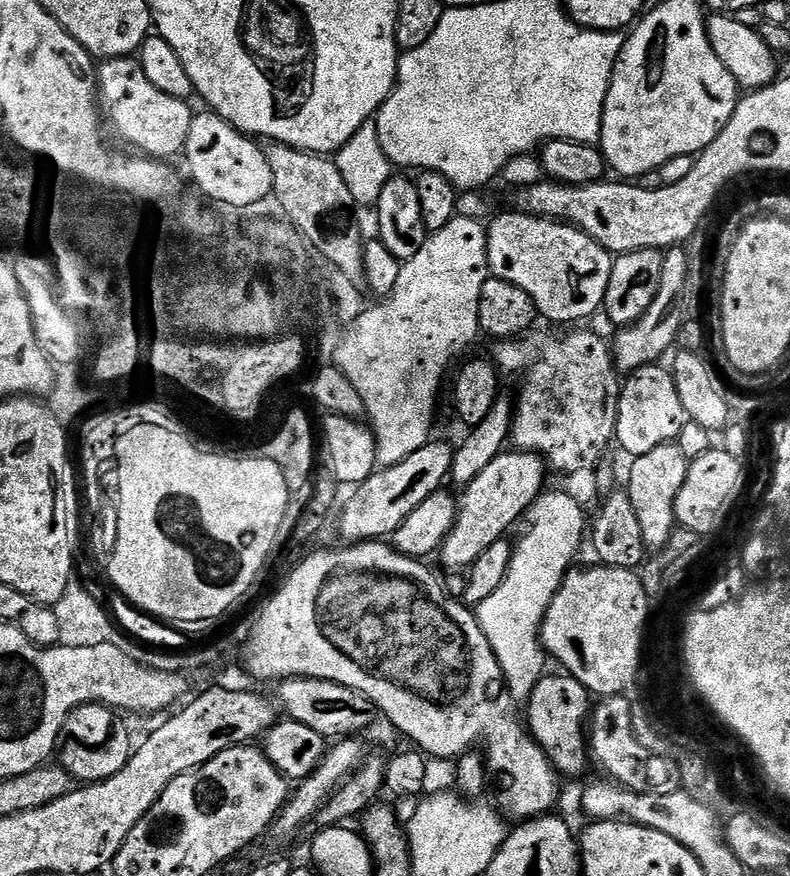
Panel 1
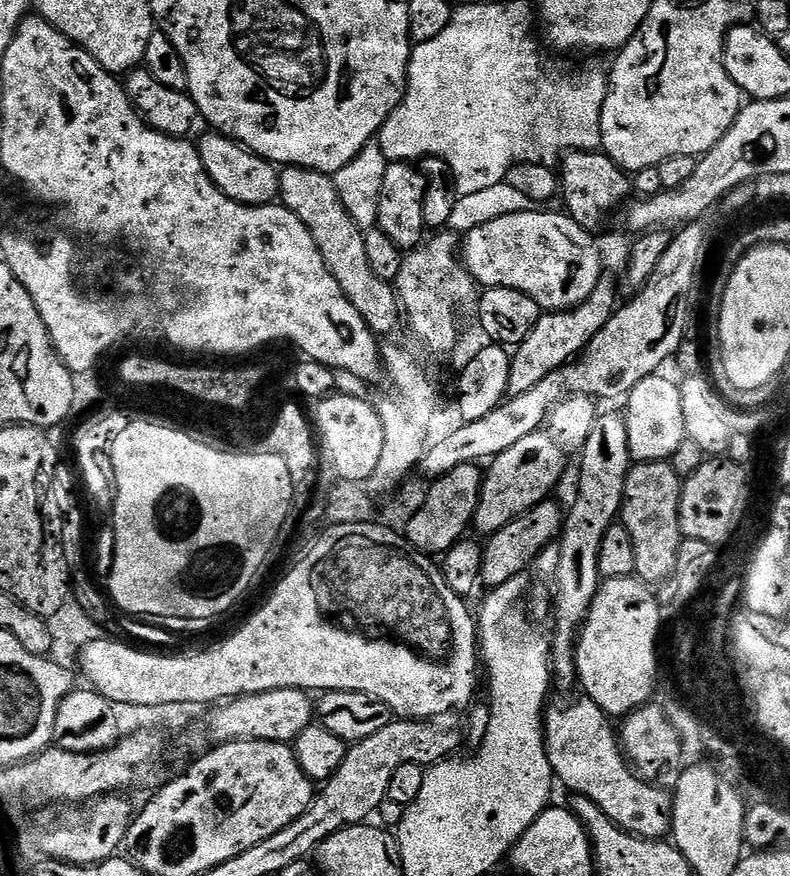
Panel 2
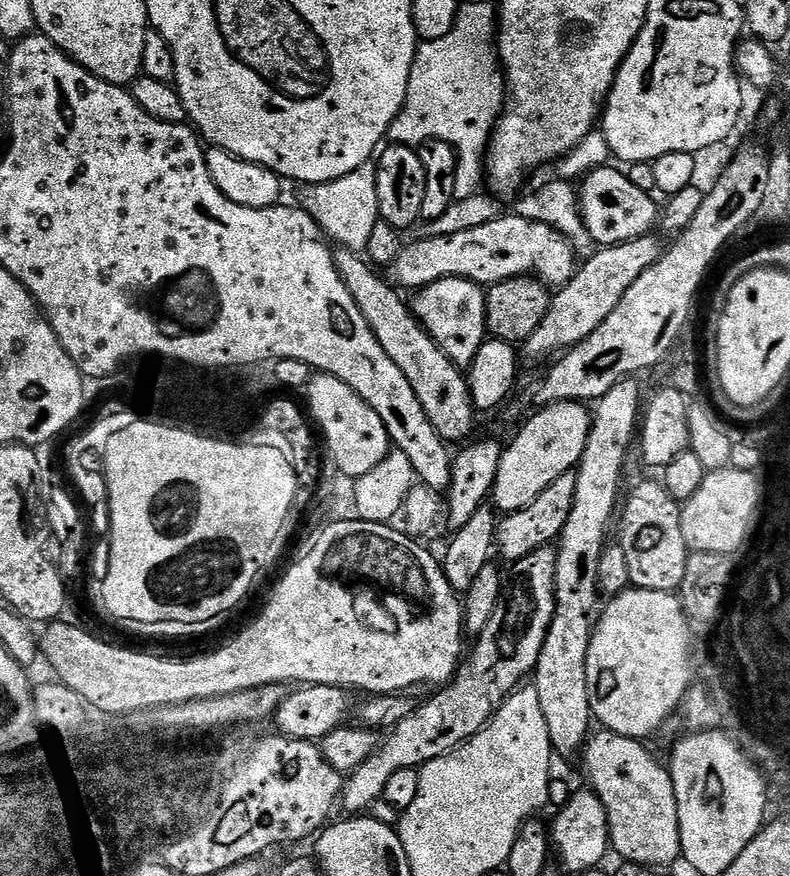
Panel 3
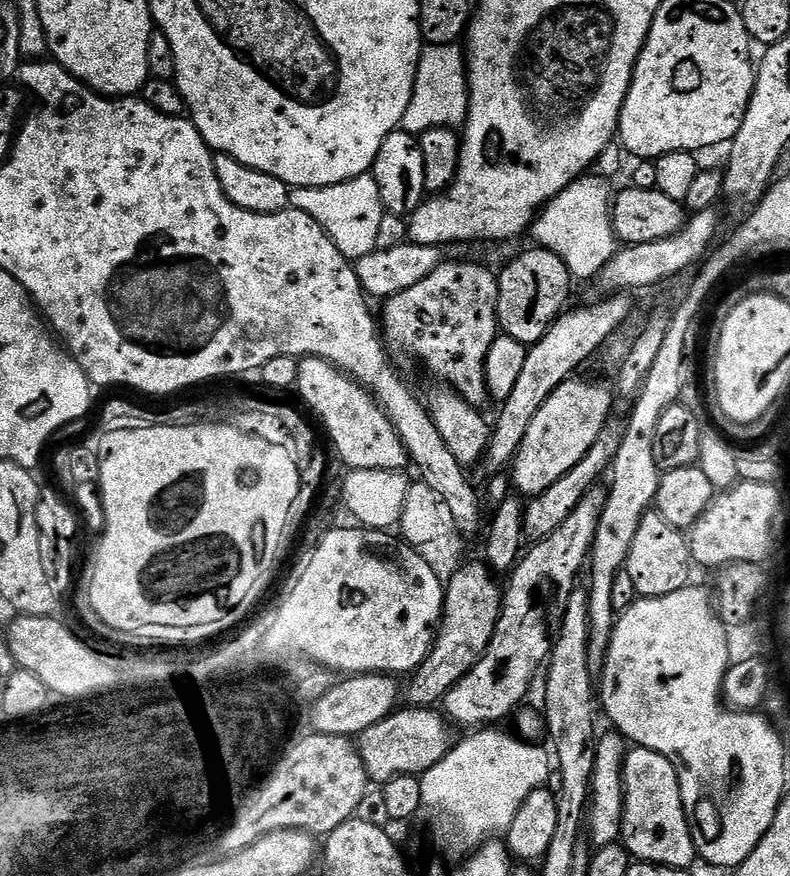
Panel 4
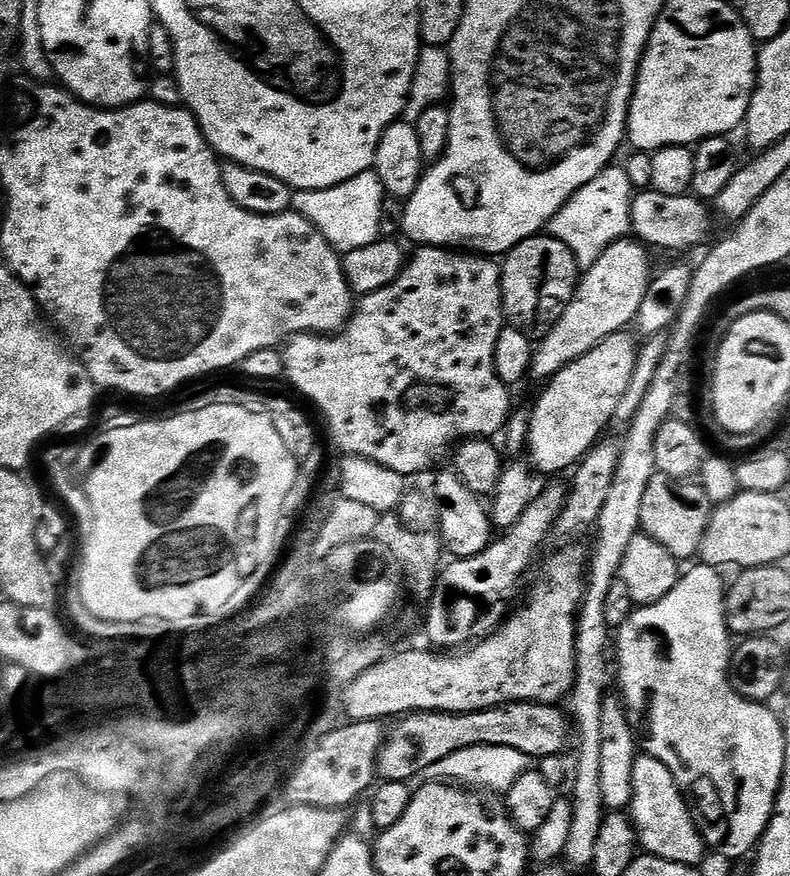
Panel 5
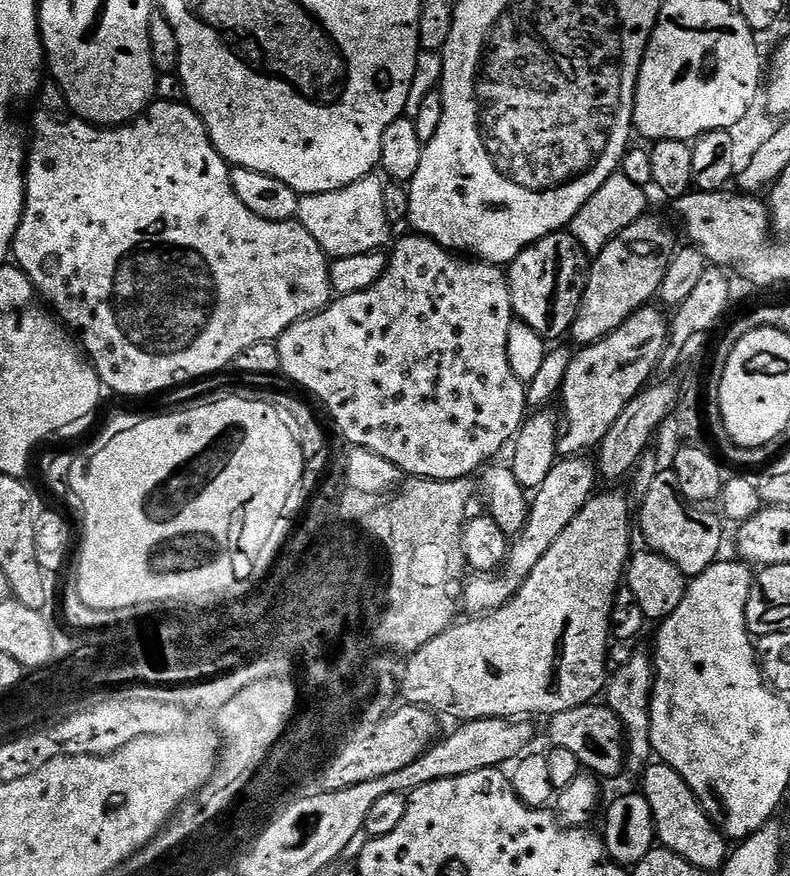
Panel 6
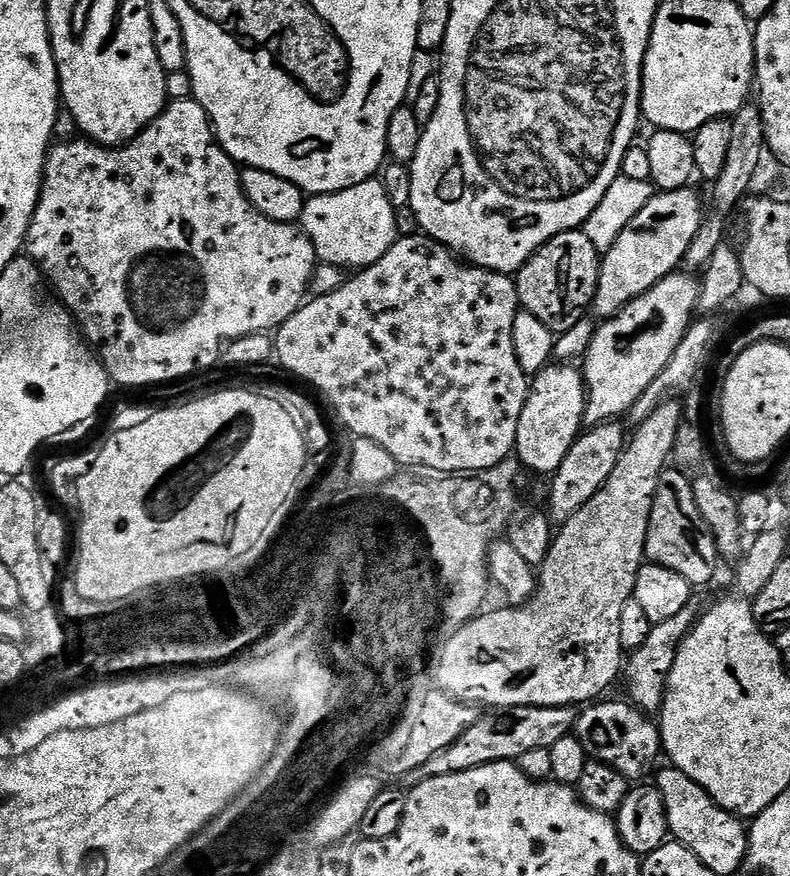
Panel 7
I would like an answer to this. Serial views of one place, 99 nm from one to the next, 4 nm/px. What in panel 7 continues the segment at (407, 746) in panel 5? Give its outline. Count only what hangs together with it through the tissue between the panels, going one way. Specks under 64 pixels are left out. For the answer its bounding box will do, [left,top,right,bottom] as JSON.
[574,699,662,782]

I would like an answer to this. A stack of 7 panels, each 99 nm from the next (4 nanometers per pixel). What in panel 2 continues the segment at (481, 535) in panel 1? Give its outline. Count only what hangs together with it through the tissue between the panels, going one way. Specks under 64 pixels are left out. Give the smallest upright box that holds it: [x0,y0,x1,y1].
[474,430,566,534]

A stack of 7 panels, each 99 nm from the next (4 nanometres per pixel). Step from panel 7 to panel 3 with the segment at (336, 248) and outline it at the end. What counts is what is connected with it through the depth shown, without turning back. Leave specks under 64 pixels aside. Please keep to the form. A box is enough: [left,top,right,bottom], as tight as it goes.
[299,162,381,252]

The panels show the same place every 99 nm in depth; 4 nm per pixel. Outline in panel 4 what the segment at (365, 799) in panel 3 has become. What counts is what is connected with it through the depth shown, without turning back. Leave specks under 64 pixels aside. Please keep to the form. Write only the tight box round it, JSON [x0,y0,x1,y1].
[442,486,608,730]

